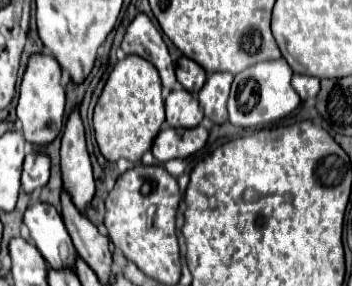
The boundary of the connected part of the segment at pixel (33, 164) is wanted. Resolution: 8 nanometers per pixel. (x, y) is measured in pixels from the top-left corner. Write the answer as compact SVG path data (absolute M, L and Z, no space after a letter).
M43 151L29 153L23 161L21 187L27 193L33 193L33 191L45 187L49 181L49 167L51 167L51 161L49 161L47 153L43 153Z

